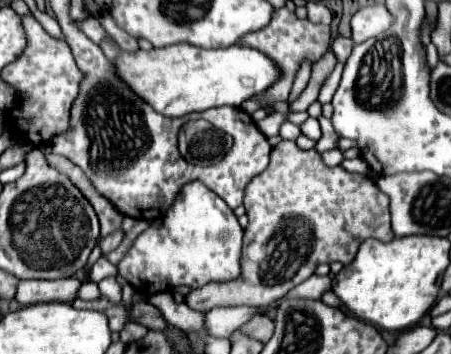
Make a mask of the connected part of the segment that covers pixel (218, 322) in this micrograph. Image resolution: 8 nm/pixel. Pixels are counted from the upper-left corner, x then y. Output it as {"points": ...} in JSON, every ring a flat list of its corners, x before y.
{"points":[[215,307,205,313,205,331,211,337,229,337,237,327,247,323,253,307]]}

